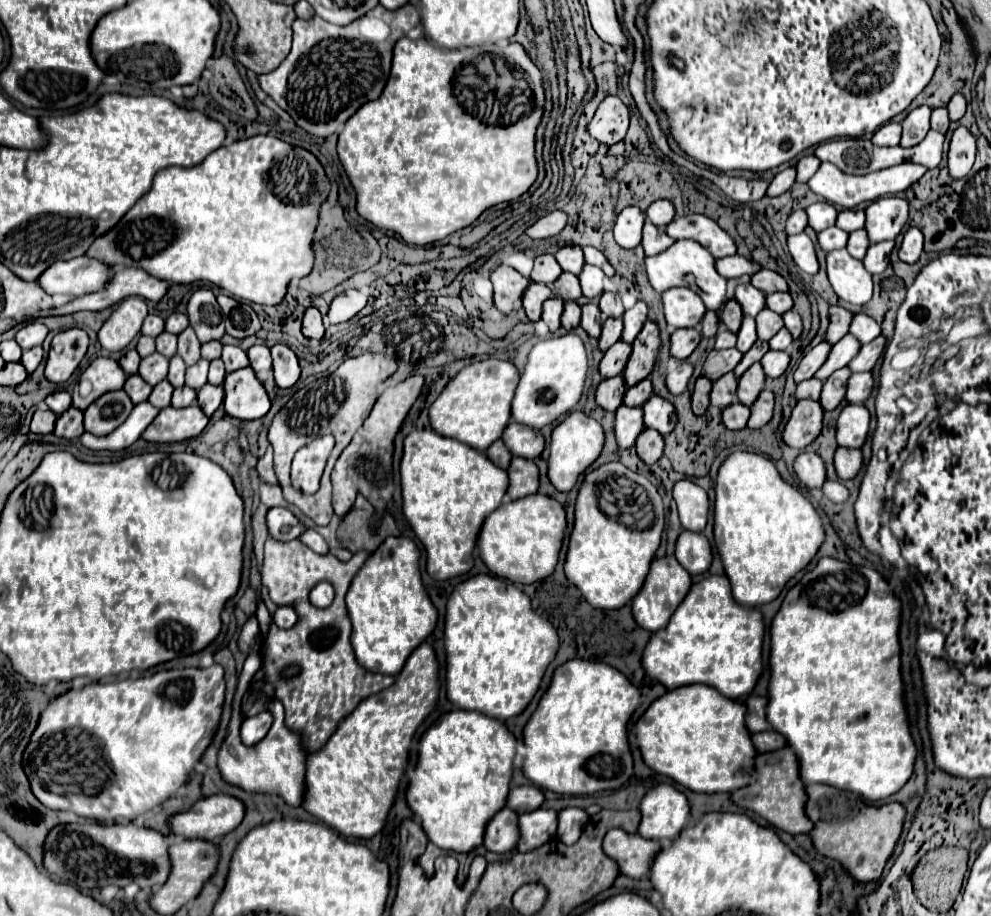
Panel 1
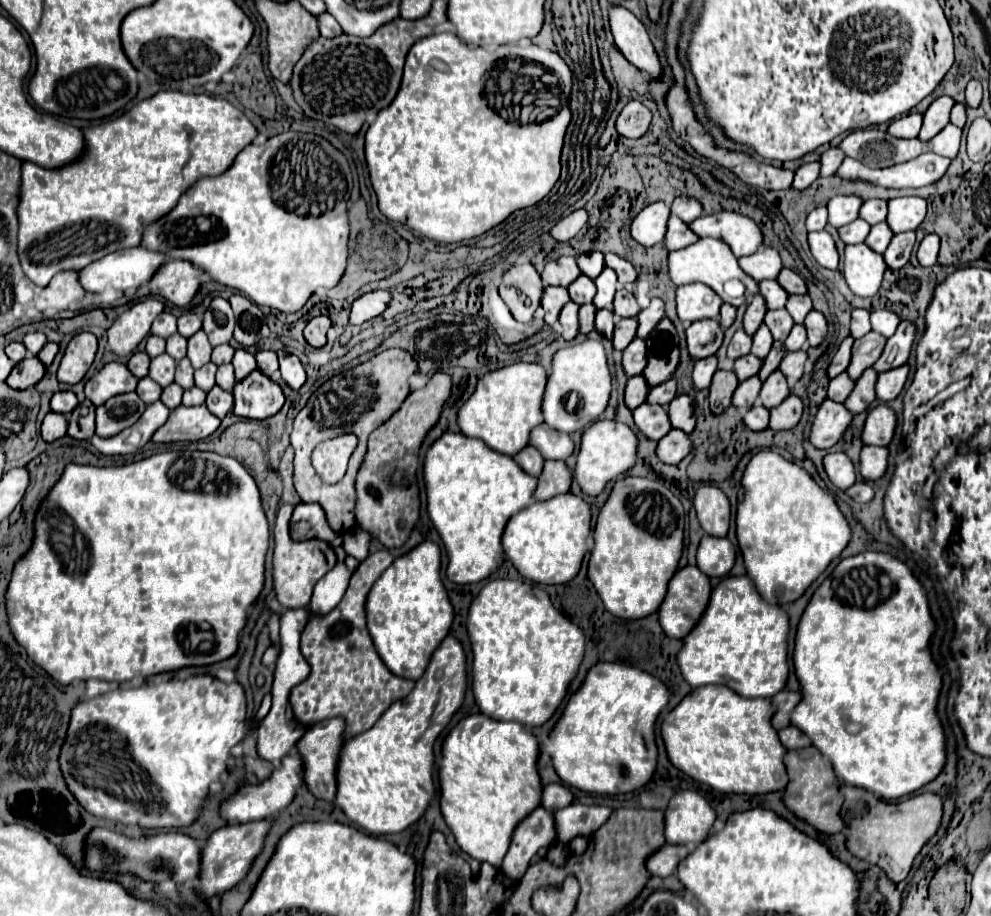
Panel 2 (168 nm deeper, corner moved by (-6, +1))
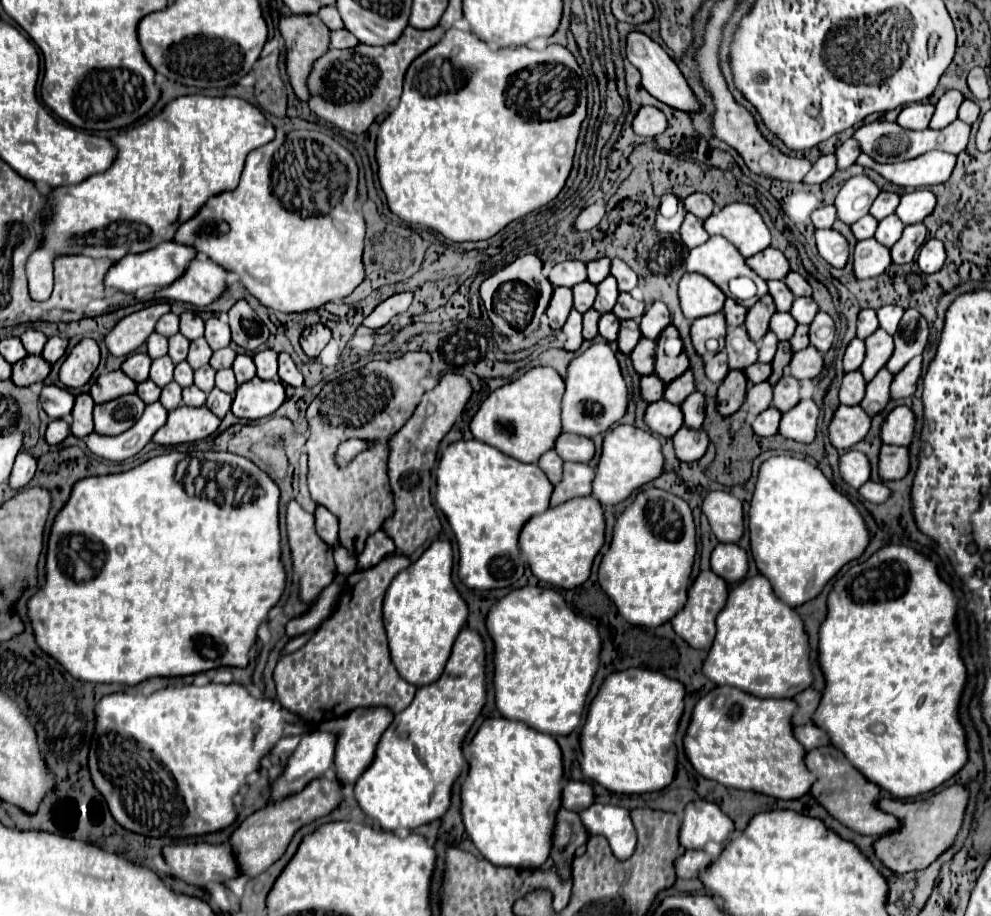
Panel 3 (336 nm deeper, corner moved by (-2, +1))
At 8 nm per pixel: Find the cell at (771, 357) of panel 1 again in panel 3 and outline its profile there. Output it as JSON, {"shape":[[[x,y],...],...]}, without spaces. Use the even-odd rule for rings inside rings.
{"shape":[[[808,346],[800,352],[794,352],[792,362],[790,362],[790,374],[798,380],[818,378],[822,374],[822,368],[824,368],[824,358],[814,346]]]}

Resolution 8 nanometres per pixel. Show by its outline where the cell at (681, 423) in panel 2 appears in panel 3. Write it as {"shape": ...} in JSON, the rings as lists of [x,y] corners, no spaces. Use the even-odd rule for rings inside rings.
{"shape":[[[694,392],[692,396],[688,396],[688,400],[682,404],[684,424],[688,428],[700,428],[704,422],[704,408],[706,408],[706,398],[702,392]]]}

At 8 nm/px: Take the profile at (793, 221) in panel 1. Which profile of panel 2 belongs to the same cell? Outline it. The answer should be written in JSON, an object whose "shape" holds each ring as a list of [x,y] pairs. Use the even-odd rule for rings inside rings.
{"shape":[[[824,206],[814,208],[814,210],[808,214],[808,218],[806,218],[806,230],[808,230],[808,232],[812,232],[812,230],[822,230],[822,228],[828,224],[828,222],[826,222],[826,216],[828,216],[828,212],[826,212]]]}

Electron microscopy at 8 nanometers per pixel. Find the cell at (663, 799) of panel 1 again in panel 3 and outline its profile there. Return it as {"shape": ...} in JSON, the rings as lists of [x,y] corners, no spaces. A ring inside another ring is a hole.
{"shape":[[[706,800],[690,802],[684,810],[680,844],[688,850],[700,850],[706,842],[724,844],[734,832],[734,822],[716,804]]]}

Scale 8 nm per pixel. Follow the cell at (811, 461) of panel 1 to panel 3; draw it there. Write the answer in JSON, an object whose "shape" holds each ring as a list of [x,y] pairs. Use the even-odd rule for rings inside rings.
{"shape":[[[856,450],[846,452],[840,458],[840,474],[852,488],[860,488],[862,484],[866,484],[870,480],[870,474],[872,474],[868,456],[862,452],[856,452]]]}

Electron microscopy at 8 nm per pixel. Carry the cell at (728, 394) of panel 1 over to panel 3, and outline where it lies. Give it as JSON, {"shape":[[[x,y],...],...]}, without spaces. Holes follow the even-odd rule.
{"shape":[[[768,382],[764,384],[756,384],[748,390],[748,400],[744,402],[744,410],[748,414],[762,414],[764,410],[768,410],[772,406],[772,386]]]}

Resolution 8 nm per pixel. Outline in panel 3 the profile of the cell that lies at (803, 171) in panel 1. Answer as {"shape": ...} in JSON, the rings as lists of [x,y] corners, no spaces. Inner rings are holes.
{"shape":[[[854,138],[846,140],[846,142],[836,150],[836,156],[838,156],[838,170],[844,170],[844,168],[852,166],[860,154],[862,154],[860,144],[858,144]]]}

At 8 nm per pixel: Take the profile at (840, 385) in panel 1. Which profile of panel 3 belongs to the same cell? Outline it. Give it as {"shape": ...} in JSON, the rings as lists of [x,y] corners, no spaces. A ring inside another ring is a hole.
{"shape":[[[882,368],[876,378],[872,382],[868,382],[868,394],[862,400],[862,408],[864,412],[868,412],[868,416],[876,416],[880,414],[888,402],[890,402],[890,384],[894,380],[894,374],[888,372],[886,368]]]}

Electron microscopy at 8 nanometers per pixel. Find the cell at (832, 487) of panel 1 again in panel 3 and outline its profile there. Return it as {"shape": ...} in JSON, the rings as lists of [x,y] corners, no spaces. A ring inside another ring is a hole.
{"shape":[[[866,482],[862,488],[860,488],[860,496],[874,502],[874,504],[882,504],[888,500],[890,496],[890,488],[884,486],[882,482]]]}

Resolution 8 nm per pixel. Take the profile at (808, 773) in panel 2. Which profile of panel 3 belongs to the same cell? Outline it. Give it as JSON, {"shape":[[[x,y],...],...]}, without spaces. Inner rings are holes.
{"shape":[[[822,746],[816,750],[810,750],[806,754],[806,764],[812,770],[812,774],[818,778],[812,796],[820,800],[820,804],[844,826],[848,826],[854,832],[860,834],[870,834],[870,836],[880,836],[880,834],[890,834],[898,830],[902,824],[896,816],[886,814],[878,808],[878,798],[880,798],[880,788],[866,780],[848,760],[846,756],[836,748],[836,746]]]}

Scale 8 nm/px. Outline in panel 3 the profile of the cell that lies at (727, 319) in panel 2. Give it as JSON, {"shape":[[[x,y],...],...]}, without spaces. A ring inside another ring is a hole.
{"shape":[[[728,298],[726,304],[724,304],[724,312],[726,312],[726,320],[728,320],[728,324],[742,326],[744,320],[746,320],[746,312],[748,312],[748,308],[744,308],[744,306],[738,304],[736,300]]]}

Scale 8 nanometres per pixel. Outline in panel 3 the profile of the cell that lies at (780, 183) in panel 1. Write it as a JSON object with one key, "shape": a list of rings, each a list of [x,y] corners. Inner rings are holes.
{"shape":[[[826,154],[826,156],[818,158],[818,162],[812,166],[812,172],[808,172],[804,182],[806,184],[820,184],[820,182],[828,180],[834,172],[836,172],[836,154]]]}

